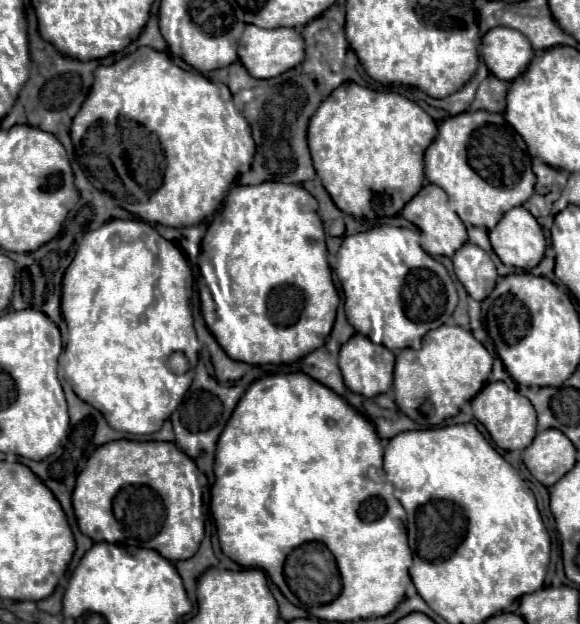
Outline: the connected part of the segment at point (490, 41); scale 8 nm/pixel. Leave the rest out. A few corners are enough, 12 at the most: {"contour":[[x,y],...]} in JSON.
{"contour":[[498,26],[484,34],[480,56],[510,82],[530,62],[522,32]]}

